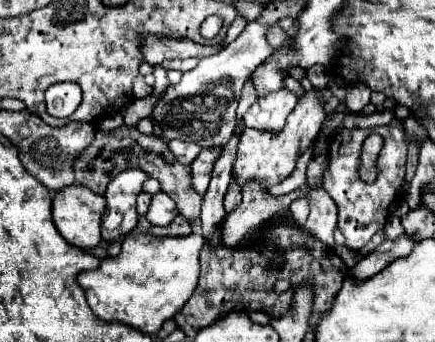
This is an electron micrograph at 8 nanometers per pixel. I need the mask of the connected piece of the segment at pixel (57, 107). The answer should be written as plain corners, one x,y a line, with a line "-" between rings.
73,82
58,83
47,90
47,110
51,110
51,114
57,118
73,114
81,100
82,90

